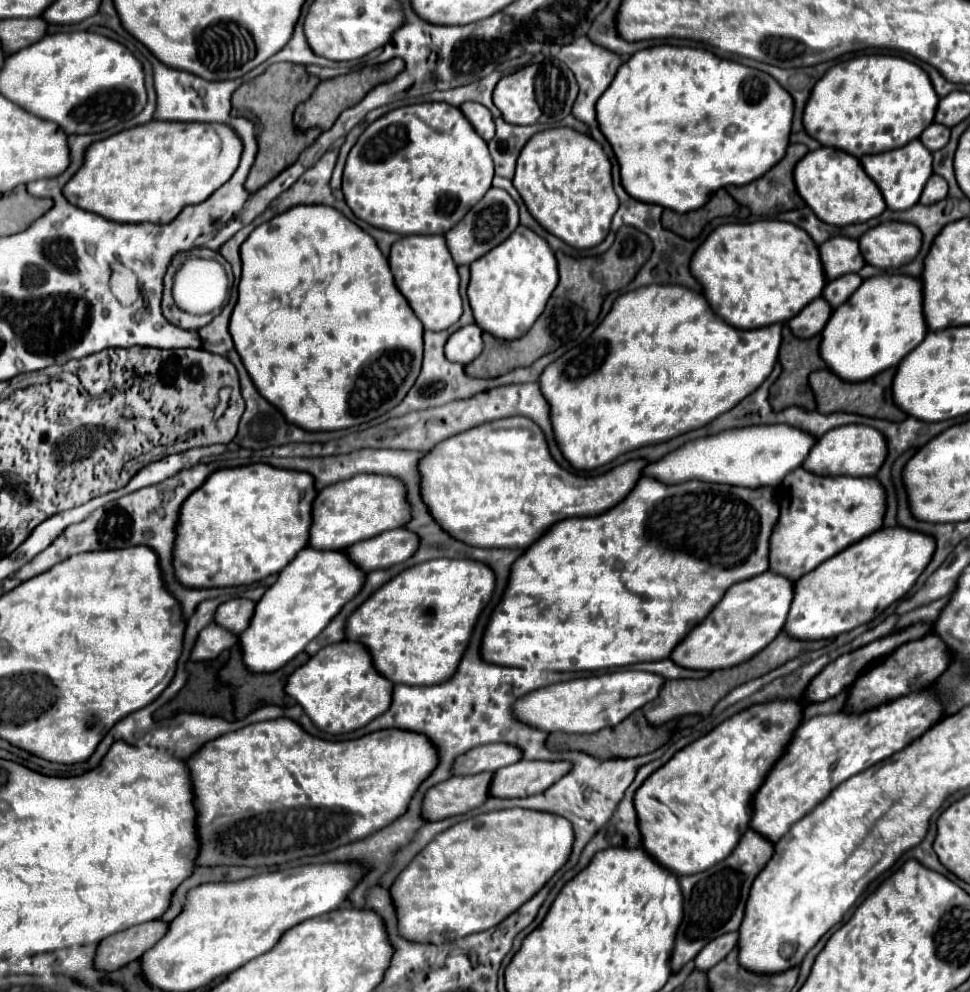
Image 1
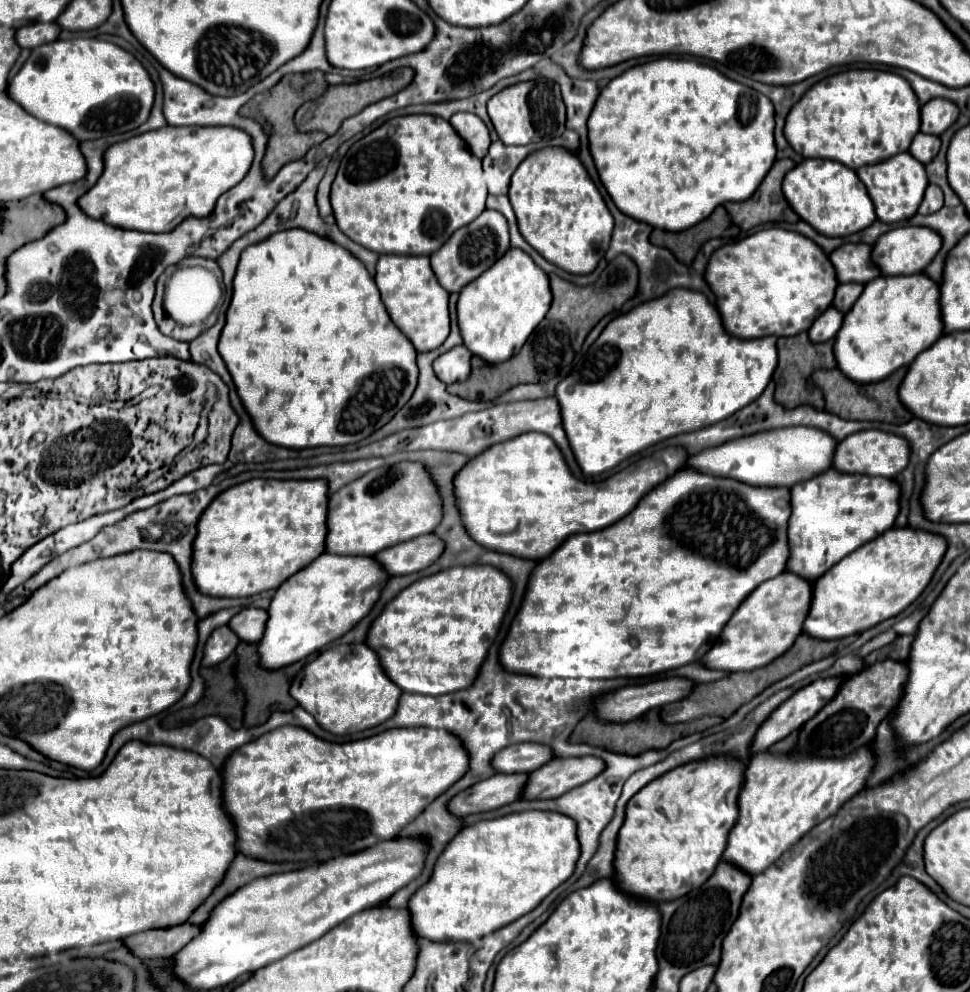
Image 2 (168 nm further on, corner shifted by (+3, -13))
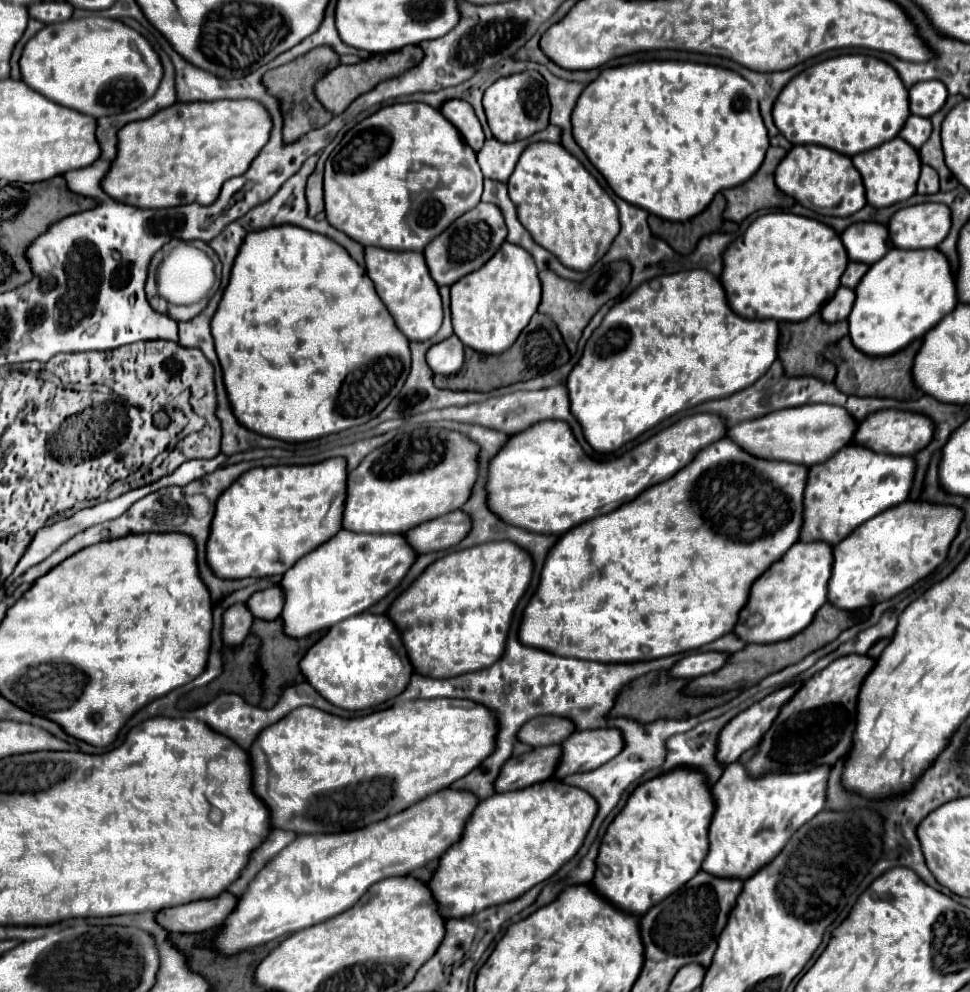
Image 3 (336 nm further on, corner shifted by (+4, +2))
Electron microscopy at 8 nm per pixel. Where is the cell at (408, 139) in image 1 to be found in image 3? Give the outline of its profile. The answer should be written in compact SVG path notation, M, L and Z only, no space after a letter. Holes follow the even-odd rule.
M394 103L394 105L382 107L374 115L370 115L364 121L360 121L358 125L354 125L342 137L342 141L336 145L336 149L330 153L330 157L326 159L326 169L324 169L324 211L326 211L326 221L334 229L346 233L350 239L358 241L364 247L382 247L382 249L390 249L390 251L420 251L422 253L424 247L434 237L438 237L444 229L448 229L452 221L456 221L466 211L474 209L480 203L480 197L482 197L482 171L478 167L476 153L466 145L466 141L462 139L458 129L454 129L454 125L450 125L450 121L446 121L446 117L442 117L442 113L438 109L432 109L426 103Z

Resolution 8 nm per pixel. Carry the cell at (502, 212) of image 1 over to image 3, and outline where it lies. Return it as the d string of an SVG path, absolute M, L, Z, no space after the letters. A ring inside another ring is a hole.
M478 203L474 209L464 213L450 225L438 239L434 239L424 249L424 259L430 271L430 277L436 281L438 287L452 285L464 275L480 269L506 241L506 225L502 211L490 203Z

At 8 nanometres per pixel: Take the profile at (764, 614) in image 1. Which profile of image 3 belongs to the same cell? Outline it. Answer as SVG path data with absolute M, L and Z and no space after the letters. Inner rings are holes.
M794 543L786 555L756 579L746 607L740 611L734 633L746 643L776 643L806 629L816 611L828 601L828 581L832 577L830 543Z

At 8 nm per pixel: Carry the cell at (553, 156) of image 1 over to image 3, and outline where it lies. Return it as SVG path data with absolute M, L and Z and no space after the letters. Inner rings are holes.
M532 143L514 173L508 179L510 199L518 209L518 219L532 239L558 257L558 261L574 271L588 271L610 249L618 235L618 207L598 181L582 167L582 163L566 153L560 143Z

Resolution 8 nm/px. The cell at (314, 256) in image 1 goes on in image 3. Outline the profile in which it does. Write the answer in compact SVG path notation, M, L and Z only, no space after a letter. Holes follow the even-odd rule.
M282 225L282 227L270 227L262 231L248 233L238 257L232 267L230 283L224 291L224 297L218 305L218 311L212 317L212 333L216 331L216 353L218 361L222 367L224 375L224 387L230 397L230 405L234 405L234 417L242 421L250 431L260 433L264 437L288 441L288 443L302 443L302 441L312 441L330 433L338 433L342 429L350 429L356 425L362 425L370 419L374 419L380 413L380 401L382 409L400 393L400 389L406 383L406 377L410 373L410 349L408 349L408 339L400 333L396 327L392 315L380 301L380 297L374 291L374 285L370 277L364 273L364 269L348 255L344 247L334 243L332 239L312 233L306 229L300 229L296 225Z

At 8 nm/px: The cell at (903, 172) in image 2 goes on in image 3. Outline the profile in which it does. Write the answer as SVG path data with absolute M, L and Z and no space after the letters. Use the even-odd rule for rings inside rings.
M894 137L866 153L854 155L852 163L862 175L862 181L866 187L866 201L872 207L890 207L894 203L906 201L916 193L916 181L920 175L920 157L918 157L918 151L906 145L906 141L902 141L900 137Z

